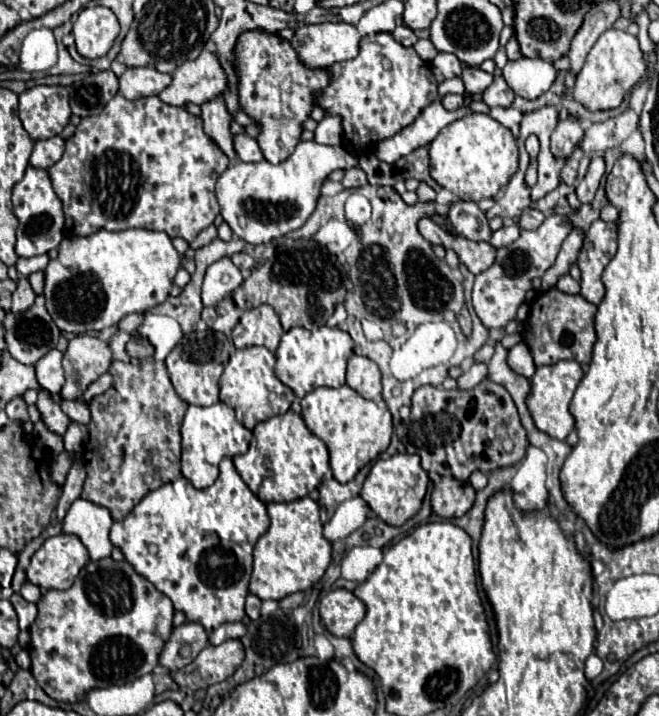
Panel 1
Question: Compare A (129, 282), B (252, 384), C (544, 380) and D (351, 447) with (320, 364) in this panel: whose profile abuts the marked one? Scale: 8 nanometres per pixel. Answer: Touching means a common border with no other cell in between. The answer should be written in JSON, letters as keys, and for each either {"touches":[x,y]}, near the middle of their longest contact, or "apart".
{"A":"apart","B":{"touches":[280,379]},"C":"apart","D":{"touches":[322,386]}}

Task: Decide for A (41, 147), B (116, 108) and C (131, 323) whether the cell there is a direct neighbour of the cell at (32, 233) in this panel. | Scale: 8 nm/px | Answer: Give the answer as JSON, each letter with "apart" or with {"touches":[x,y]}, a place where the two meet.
{"A":{"touches":[38,167]},"B":{"touches":[59,198]},"C":"apart"}

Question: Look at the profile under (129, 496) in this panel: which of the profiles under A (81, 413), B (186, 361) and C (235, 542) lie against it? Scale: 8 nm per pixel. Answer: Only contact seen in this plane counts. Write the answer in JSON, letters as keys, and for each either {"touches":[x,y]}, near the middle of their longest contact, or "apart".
{"A":{"touches":[90,412]},"B":{"touches":[173,387]},"C":{"touches":[144,496]}}

